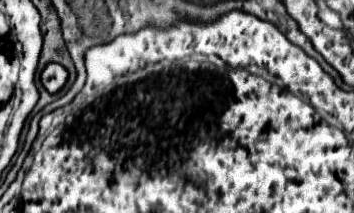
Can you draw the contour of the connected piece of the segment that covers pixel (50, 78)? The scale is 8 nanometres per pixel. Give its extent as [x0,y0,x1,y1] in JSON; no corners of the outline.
[41,63,67,93]

